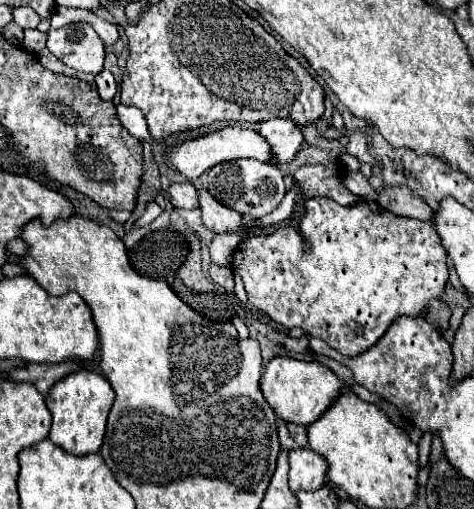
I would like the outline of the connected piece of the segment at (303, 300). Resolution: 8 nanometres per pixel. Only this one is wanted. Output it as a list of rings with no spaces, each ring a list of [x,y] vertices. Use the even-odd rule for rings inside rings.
[[[315,197],[309,199],[307,203],[307,215],[301,221],[299,229],[291,229],[291,227],[279,227],[275,233],[265,235],[265,237],[249,237],[247,241],[243,241],[239,245],[239,249],[233,253],[233,269],[241,275],[243,283],[245,283],[245,291],[247,291],[247,299],[261,309],[263,313],[267,313],[273,321],[277,321],[283,327],[301,327],[307,335],[311,337],[321,337],[325,339],[335,351],[339,351],[345,357],[353,357],[359,355],[363,351],[367,351],[369,347],[373,347],[383,333],[389,329],[389,325],[397,319],[397,317],[419,317],[425,313],[427,305],[431,299],[439,299],[445,291],[447,279],[449,279],[449,267],[447,267],[447,253],[441,247],[441,239],[435,231],[435,227],[431,223],[425,221],[417,221],[417,219],[407,219],[407,217],[399,217],[393,215],[389,211],[385,211],[377,201],[359,201],[355,205],[343,207],[339,203],[335,203],[333,199],[325,199],[325,197]]]

